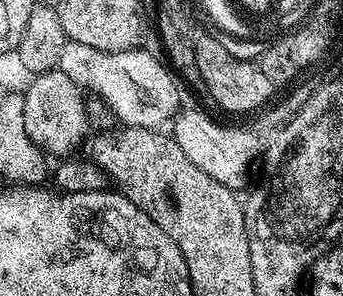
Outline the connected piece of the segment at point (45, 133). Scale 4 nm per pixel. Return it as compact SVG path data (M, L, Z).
M59 68L35 74L29 81L30 87L22 94L26 139L31 146L41 150L43 155L55 154L55 159L58 160L73 155L70 153L81 144L82 137L83 142L87 137L87 101L83 91Z

